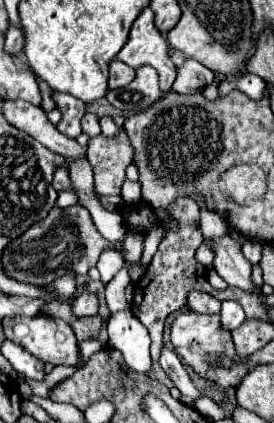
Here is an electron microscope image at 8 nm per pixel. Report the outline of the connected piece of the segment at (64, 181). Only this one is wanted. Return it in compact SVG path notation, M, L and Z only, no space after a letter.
M62 165L60 169L56 169L56 173L52 175L52 187L54 187L56 191L74 191L66 165Z

